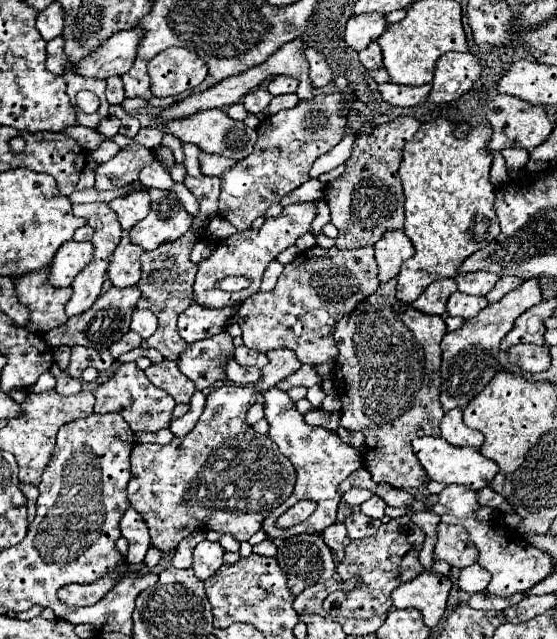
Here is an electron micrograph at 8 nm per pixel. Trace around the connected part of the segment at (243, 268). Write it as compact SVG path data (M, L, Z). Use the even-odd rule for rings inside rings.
M304 201L304 203L286 205L278 217L266 219L260 229L248 229L248 231L236 233L236 235L228 237L226 241L222 241L216 247L216 251L198 265L198 273L196 273L196 281L194 281L194 301L204 305L204 307L224 307L224 305L234 305L236 301L244 301L246 297L254 295L258 291L258 287L260 287L262 273L268 267L268 263L272 259L276 259L280 251L294 245L294 241L300 235L310 231L310 223L316 217L316 203L318 201ZM228 275L244 275L244 277L248 277L250 287L244 289L244 291L238 291L238 293L220 291L216 287L216 281L222 279L222 277L228 277Z

